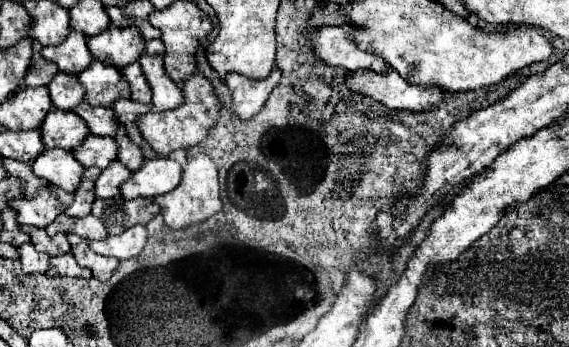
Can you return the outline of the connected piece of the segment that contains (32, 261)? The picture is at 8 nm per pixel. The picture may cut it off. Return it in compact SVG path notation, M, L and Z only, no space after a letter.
M26 242L18 248L20 252L20 262L22 262L22 270L26 274L36 274L36 272L46 272L48 264L50 264L50 256L38 252L34 248L32 242Z

